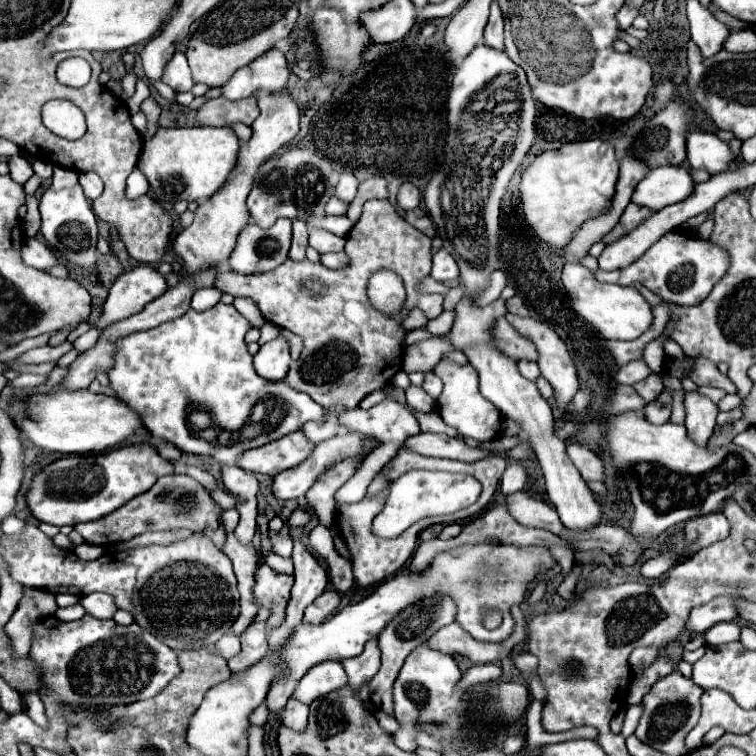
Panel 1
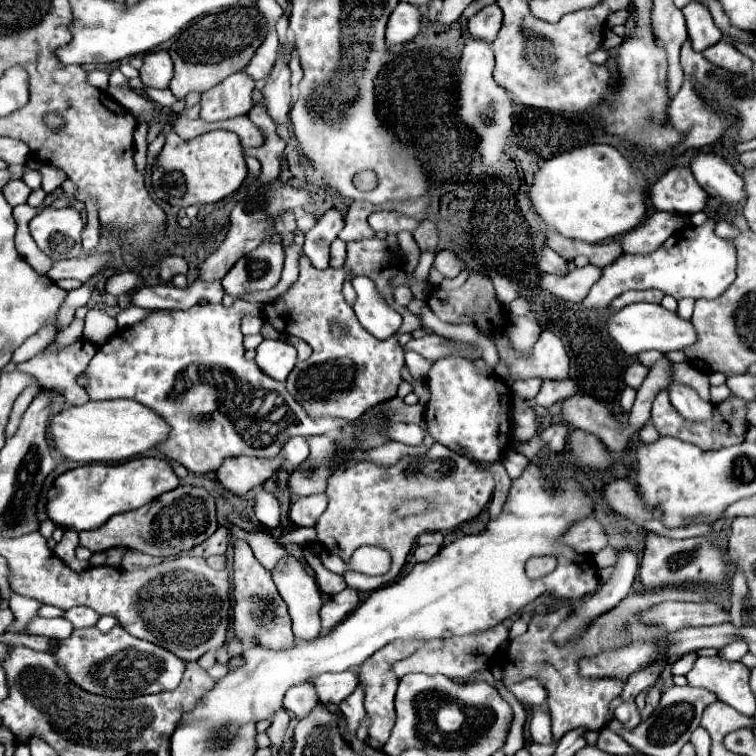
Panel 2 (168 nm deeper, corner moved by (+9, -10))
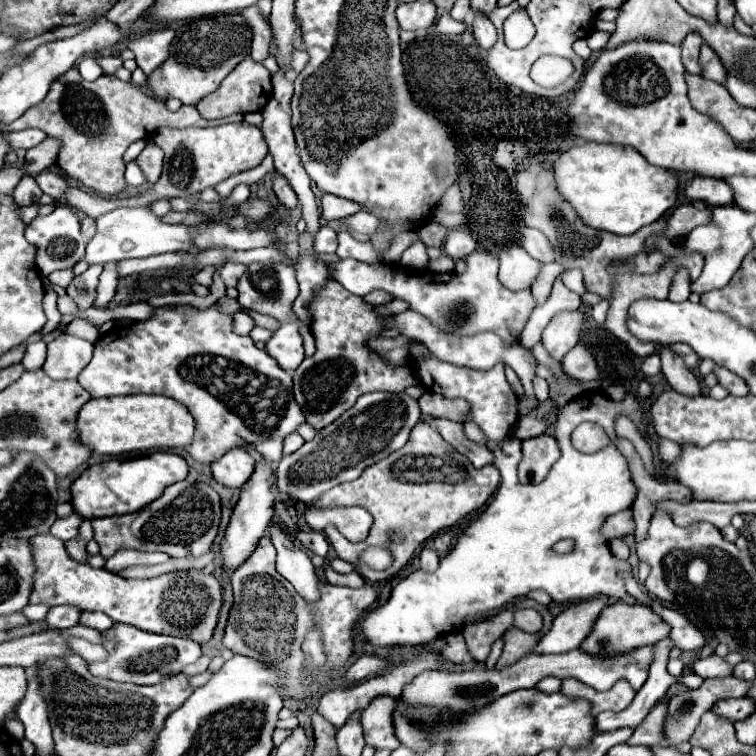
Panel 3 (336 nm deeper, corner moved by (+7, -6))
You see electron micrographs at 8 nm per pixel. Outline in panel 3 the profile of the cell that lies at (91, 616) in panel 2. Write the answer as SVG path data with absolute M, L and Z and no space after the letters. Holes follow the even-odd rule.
M60 605L60 607L52 607L46 615L46 623L50 629L66 629L66 627L74 627L78 623L80 611L68 605Z

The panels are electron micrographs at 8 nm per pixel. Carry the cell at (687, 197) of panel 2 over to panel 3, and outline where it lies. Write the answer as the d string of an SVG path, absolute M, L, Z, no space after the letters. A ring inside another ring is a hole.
M694 177L686 185L686 195L690 199L704 201L708 207L720 207L720 205L734 203L732 187L726 181L712 179L712 177Z

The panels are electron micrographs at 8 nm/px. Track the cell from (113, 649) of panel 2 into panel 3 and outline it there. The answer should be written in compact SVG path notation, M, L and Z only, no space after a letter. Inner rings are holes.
M114 623L114 627L104 633L102 645L108 651L108 659L98 661L98 663L90 663L92 675L100 675L100 677L124 681L124 683L136 683L136 685L160 683L162 679L180 673L186 665L194 663L202 655L200 643L196 643L192 639L148 633L138 627L122 625L122 623Z

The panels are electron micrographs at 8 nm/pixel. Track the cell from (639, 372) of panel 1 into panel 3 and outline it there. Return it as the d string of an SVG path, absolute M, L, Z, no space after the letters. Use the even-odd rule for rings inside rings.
M652 353L650 357L644 359L642 363L642 371L648 375L648 377L654 377L660 373L660 355L658 353Z

